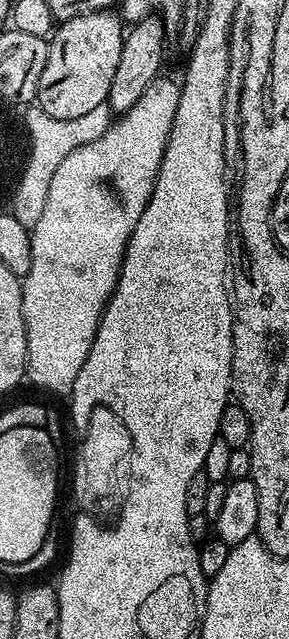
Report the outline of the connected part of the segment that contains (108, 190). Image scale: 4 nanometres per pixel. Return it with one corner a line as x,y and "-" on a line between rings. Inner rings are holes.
167,77
155,79
150,89
138,97
134,106
123,112
106,129
104,136
75,149
55,170
42,217
30,231
32,264
30,273
22,279
24,328
28,346
26,379
44,391
67,396
82,365
86,365
86,357
90,353
90,345
94,345
104,306
112,296
120,276
126,245
138,225
138,217
142,217
142,209
146,209
150,201
150,193
154,193
158,169
170,141
174,113
178,113
179,100
180,83
177,80

